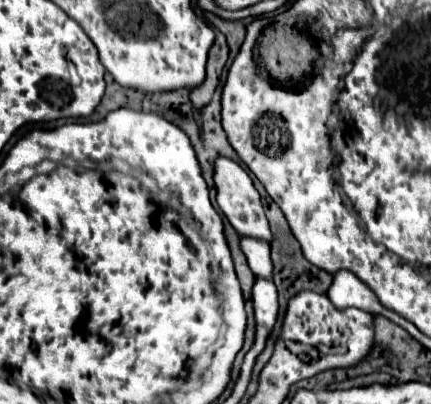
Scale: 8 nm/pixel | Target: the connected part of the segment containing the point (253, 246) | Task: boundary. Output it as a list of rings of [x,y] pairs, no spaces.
[[[242,238],[240,248],[246,254],[248,264],[256,276],[266,278],[266,280],[274,278],[274,264],[270,258],[270,244],[268,242],[254,240],[254,238]]]

